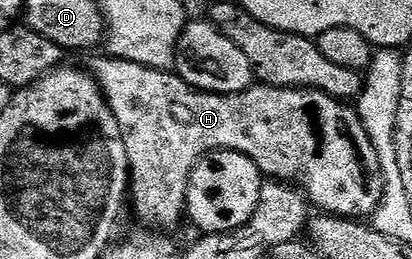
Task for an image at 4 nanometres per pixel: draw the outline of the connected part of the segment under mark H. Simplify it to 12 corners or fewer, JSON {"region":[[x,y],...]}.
{"region":[[104,55],[141,226],[182,221],[217,151],[371,218],[384,166],[322,91],[199,92]]}

